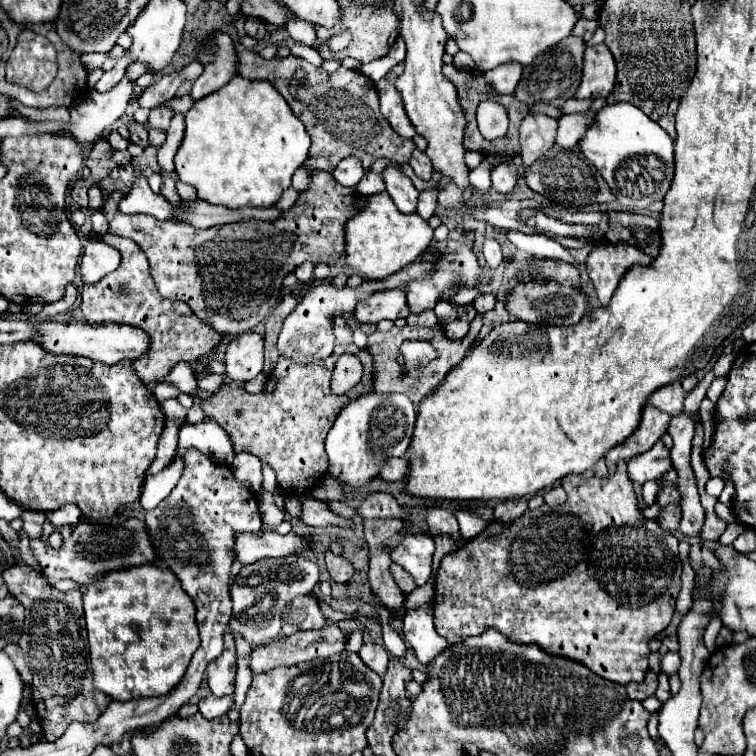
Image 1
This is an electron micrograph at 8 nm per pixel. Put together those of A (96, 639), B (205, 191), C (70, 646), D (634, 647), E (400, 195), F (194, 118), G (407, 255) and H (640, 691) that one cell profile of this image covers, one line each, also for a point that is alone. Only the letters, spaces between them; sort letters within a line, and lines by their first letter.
A
B F
C
D
E
G
H

